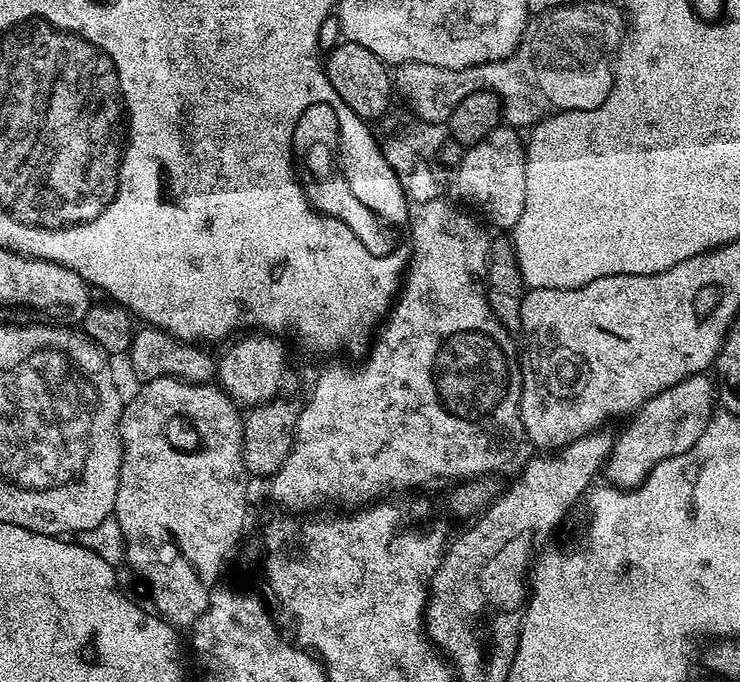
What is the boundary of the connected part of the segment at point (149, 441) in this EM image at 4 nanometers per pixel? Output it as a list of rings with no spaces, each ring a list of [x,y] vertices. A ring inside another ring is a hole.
[[[166,376],[166,377],[156,377],[153,380],[145,380],[143,383],[139,385],[141,388],[137,390],[136,393],[132,396],[132,401],[129,404],[125,403],[123,405],[124,413],[122,414],[122,418],[120,419],[120,440],[124,444],[124,453],[122,454],[122,466],[120,467],[120,485],[118,486],[118,498],[116,499],[116,511],[114,513],[115,518],[118,520],[118,524],[122,528],[122,534],[124,535],[124,542],[125,542],[125,552],[124,552],[124,560],[126,564],[129,564],[130,567],[133,568],[134,571],[137,572],[138,575],[141,576],[142,579],[148,583],[148,588],[152,591],[152,600],[156,603],[155,611],[159,613],[163,619],[167,620],[169,624],[176,626],[176,562],[184,562],[184,564],[188,564],[184,558],[176,558],[176,552],[182,552],[182,550],[176,550],[176,548],[180,548],[178,546],[178,540],[176,540],[176,534],[200,534],[200,528],[202,526],[208,526],[208,514],[210,512],[204,512],[202,510],[202,502],[206,504],[206,502],[210,502],[210,488],[208,488],[208,484],[210,484],[210,472],[208,470],[226,470],[226,464],[224,462],[216,462],[216,460],[222,460],[222,458],[214,458],[214,456],[222,456],[222,454],[240,454],[243,452],[244,447],[244,416],[242,415],[241,409],[238,407],[236,401],[231,400],[229,398],[228,393],[224,391],[223,388],[217,386],[215,383],[212,382],[193,382],[188,378],[181,378],[179,376]],[[188,424],[196,424],[196,432],[194,429],[191,428]]]

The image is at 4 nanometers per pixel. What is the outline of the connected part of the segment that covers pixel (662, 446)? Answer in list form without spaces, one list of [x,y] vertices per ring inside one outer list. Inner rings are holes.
[[[704,374],[691,376],[670,386],[670,390],[662,390],[662,394],[646,401],[643,408],[627,421],[628,426],[621,436],[615,437],[612,452],[608,455],[606,476],[608,472],[609,485],[621,490],[637,488],[650,474],[650,470],[658,466],[658,462],[686,454],[686,450],[690,450],[690,446],[694,446],[694,442],[702,438],[702,430],[706,430],[706,426],[712,421],[718,404],[718,396],[716,400],[708,378]]]

